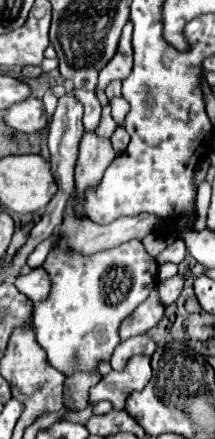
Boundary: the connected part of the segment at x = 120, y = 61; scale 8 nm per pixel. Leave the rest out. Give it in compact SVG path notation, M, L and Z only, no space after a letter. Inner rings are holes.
M128 21L128 25L122 29L122 37L120 37L120 45L118 45L116 55L114 55L112 61L100 71L98 89L104 91L112 81L124 81L124 77L128 77L128 73L132 71L130 33L132 33L132 23Z

